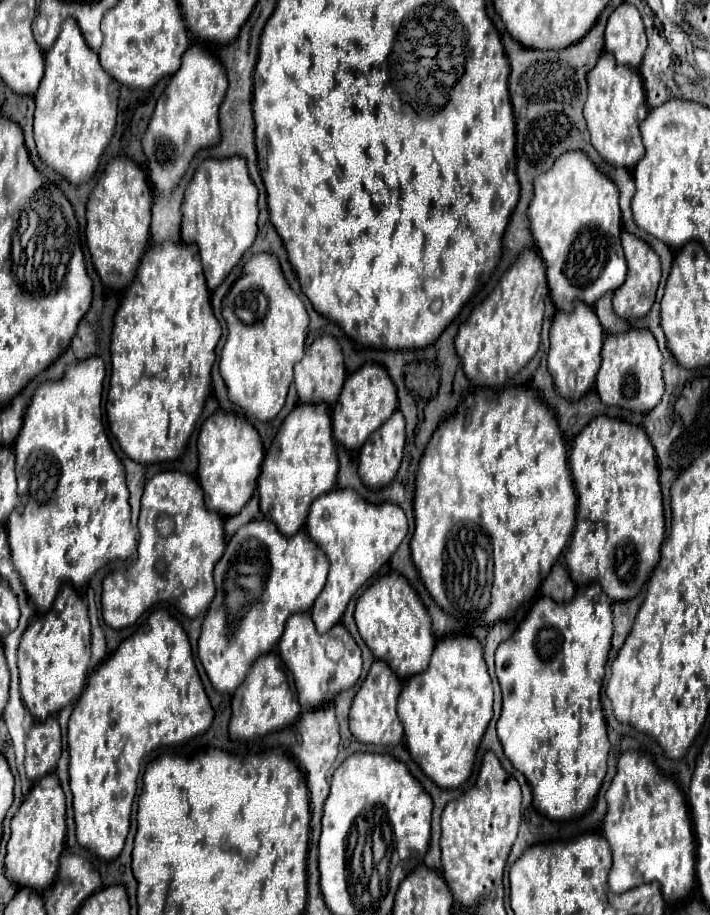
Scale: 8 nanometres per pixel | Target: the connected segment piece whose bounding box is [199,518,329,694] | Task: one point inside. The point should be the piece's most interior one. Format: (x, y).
(263, 577)

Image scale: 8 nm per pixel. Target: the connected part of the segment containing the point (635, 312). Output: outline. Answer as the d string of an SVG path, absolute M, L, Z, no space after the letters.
M621 230L621 246L625 252L629 272L627 272L625 284L619 290L615 290L615 294L613 294L613 308L619 318L643 318L643 316L647 316L649 308L655 302L655 292L659 286L659 278L661 278L659 256L647 242L643 242L641 238L637 238L625 230Z

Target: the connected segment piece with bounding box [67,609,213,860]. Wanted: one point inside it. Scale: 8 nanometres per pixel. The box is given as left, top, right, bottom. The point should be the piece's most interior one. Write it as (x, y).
(147, 694)

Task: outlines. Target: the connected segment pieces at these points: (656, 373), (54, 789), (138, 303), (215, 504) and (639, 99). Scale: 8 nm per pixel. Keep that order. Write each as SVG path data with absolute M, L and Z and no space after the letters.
M631 328L621 334L609 334L603 342L603 364L597 372L597 392L603 404L621 406L633 412L649 412L653 410L663 396L663 356L657 348L657 340L649 332L649 328Z
M49 772L39 782L35 782L25 802L19 806L17 814L11 820L11 838L7 842L5 856L5 868L9 878L15 884L33 890L45 890L47 886L51 886L57 876L65 832L65 794L61 790L57 774Z
M185 242L151 244L113 318L111 382L105 402L111 434L139 464L175 460L201 416L221 326L213 316L199 248Z
M217 410L201 424L197 454L197 476L205 492L205 506L221 516L233 516L241 512L257 488L257 476L263 462L263 444L257 430L247 422L245 416Z
M603 52L587 80L589 96L585 102L585 120L591 132L591 144L609 164L631 170L645 152L641 142L641 124L649 112L649 106L645 100L641 76L633 68L619 66L613 54Z

